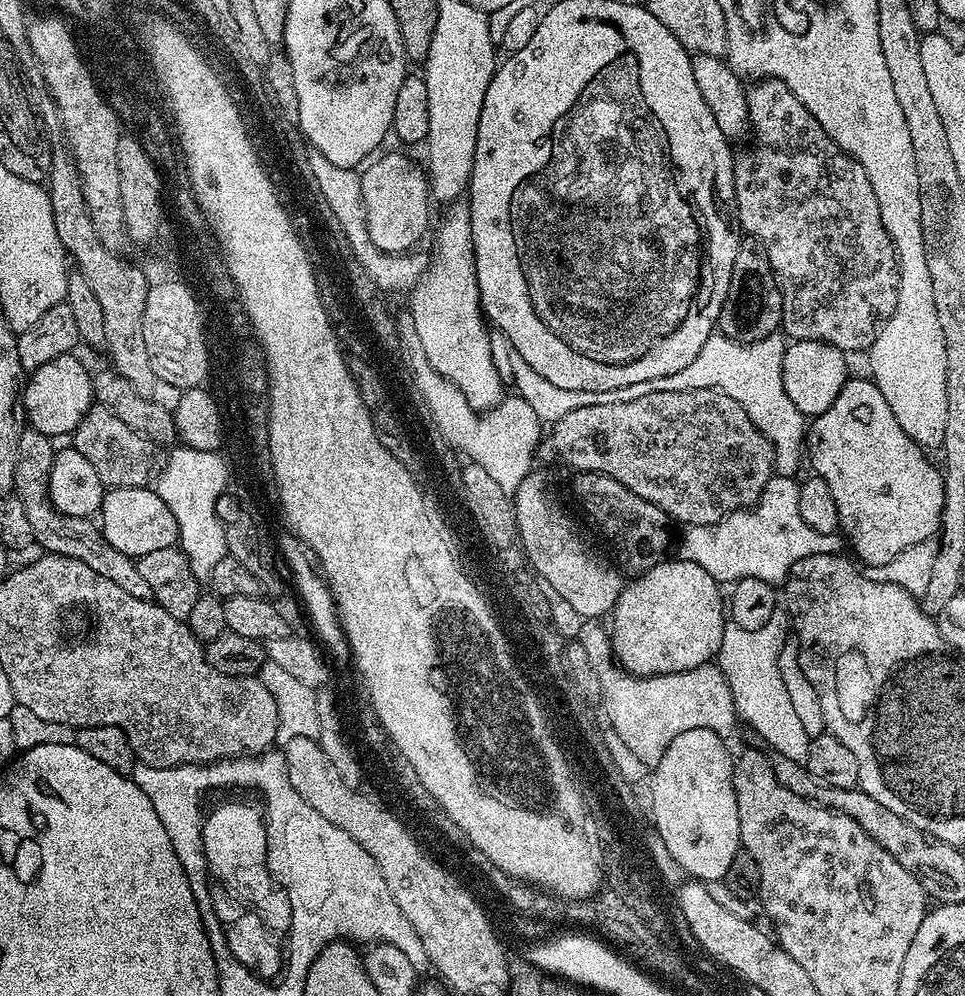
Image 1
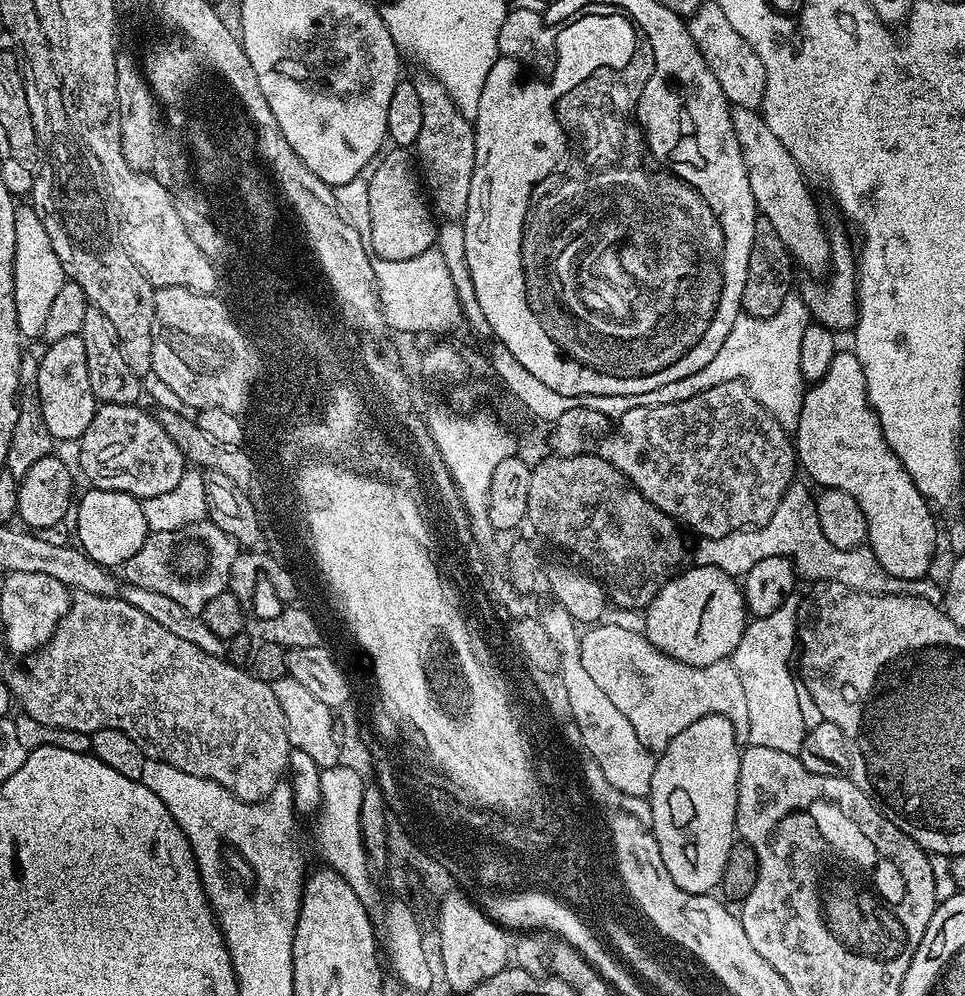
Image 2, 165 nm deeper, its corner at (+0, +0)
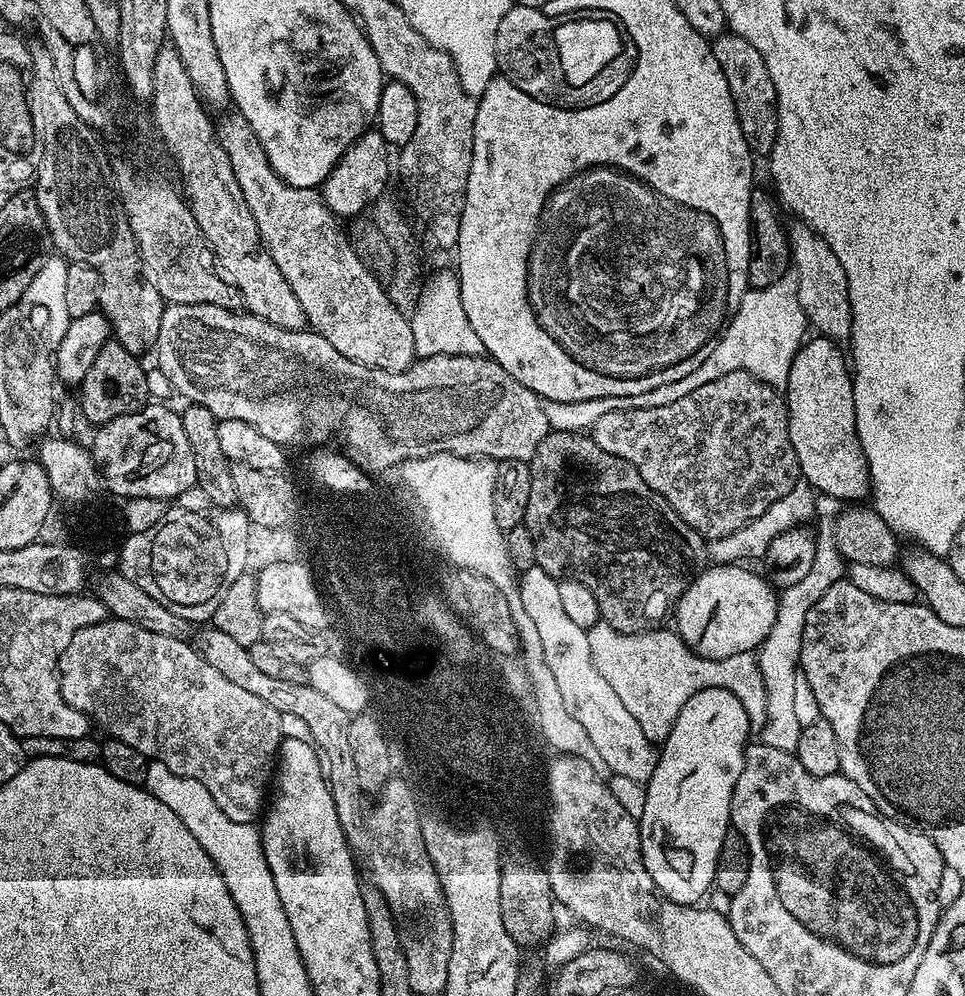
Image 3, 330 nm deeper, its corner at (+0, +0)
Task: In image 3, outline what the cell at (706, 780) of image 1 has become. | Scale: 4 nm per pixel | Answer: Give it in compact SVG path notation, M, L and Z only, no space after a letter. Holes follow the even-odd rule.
M707 688L706 690L698 690L698 694L694 694L694 698L690 698L690 702L686 702L686 706L682 706L682 710L678 712L678 718L674 722L670 734L662 741L662 747L659 749L656 757L654 774L646 782L646 806L643 807L642 816L638 819L640 826L640 849L642 850L642 858L644 859L646 870L650 874L650 878L654 878L654 886L658 889L660 895L666 897L667 900L673 900L675 904L699 905L703 901L700 899L707 894L708 888L710 892L710 889L716 883L718 854L722 850L722 842L726 838L726 834L730 831L734 786L738 782L738 774L742 774L744 749L750 743L748 735L750 735L750 729L748 719L746 718L746 710L742 706L742 702L738 702L738 698L734 698L734 694L730 694L730 690Z

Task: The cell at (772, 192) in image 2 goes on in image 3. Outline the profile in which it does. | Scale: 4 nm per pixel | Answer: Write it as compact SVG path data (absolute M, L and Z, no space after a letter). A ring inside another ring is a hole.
M796 222L787 229L790 264L794 269L794 300L799 311L816 327L815 331L827 340L844 342L852 334L852 307L846 270L834 258L834 250L809 224Z

